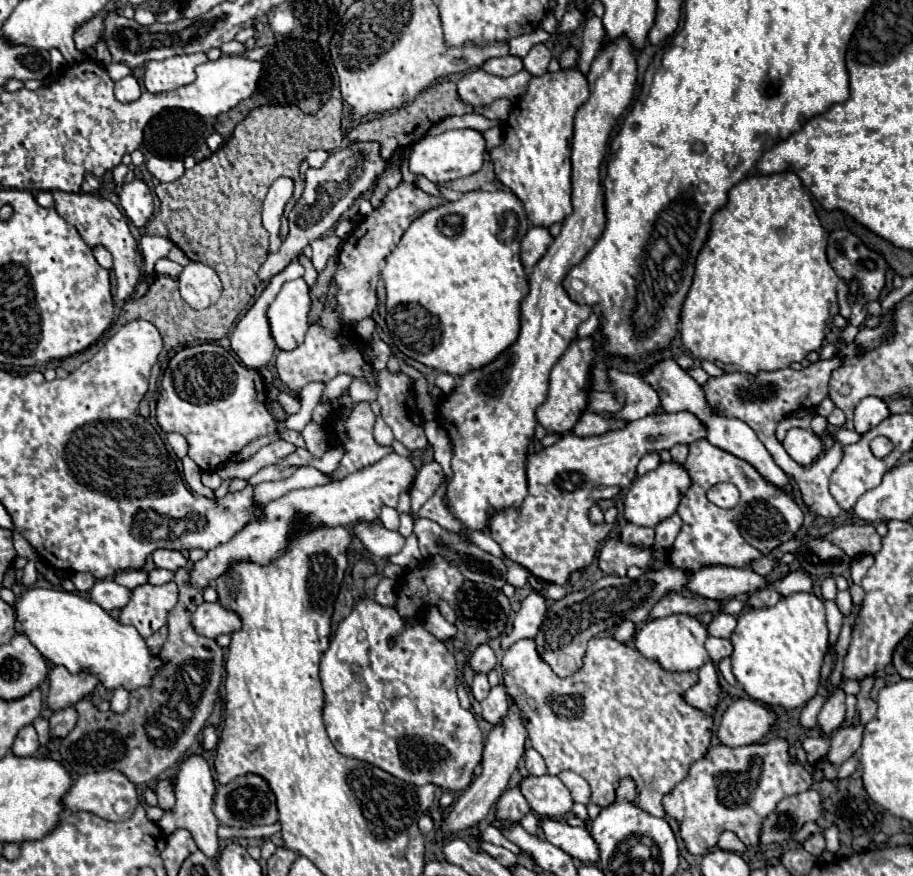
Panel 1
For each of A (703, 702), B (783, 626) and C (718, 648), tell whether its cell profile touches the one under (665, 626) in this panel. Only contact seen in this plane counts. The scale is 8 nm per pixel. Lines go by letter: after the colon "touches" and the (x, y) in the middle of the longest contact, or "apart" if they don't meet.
A: touches (702, 664)
B: apart
C: touches (705, 648)

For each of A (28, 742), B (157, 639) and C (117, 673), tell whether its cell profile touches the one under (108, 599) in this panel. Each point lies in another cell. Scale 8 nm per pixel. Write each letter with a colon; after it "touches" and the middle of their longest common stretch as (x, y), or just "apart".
A: apart
B: apart
C: touches (99, 605)

